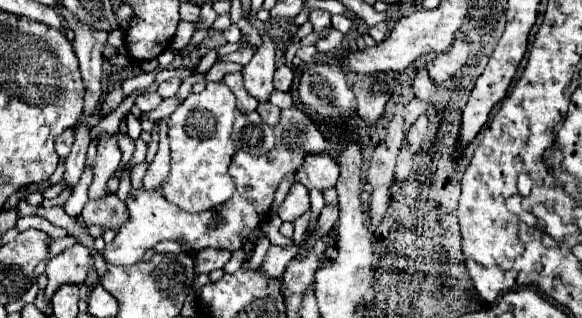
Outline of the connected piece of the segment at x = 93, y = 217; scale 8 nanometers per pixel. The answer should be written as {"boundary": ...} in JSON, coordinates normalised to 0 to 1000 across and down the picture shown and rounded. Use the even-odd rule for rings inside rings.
{"boundary":[[[189,613],[186,626],[179,626],[179,638],[151,632],[141,664],[141,689],[148,708],[172,708],[175,726],[203,726],[220,701],[223,670],[213,632],[206,632],[199,613]]]}

